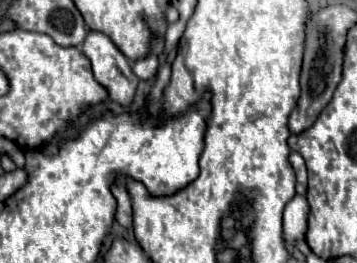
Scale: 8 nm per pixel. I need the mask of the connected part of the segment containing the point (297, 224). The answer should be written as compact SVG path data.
M295 195L287 203L285 215L283 215L283 231L285 231L285 239L287 239L289 247L293 247L295 241L299 241L299 239L305 237L307 217L309 217L307 199L303 195Z

